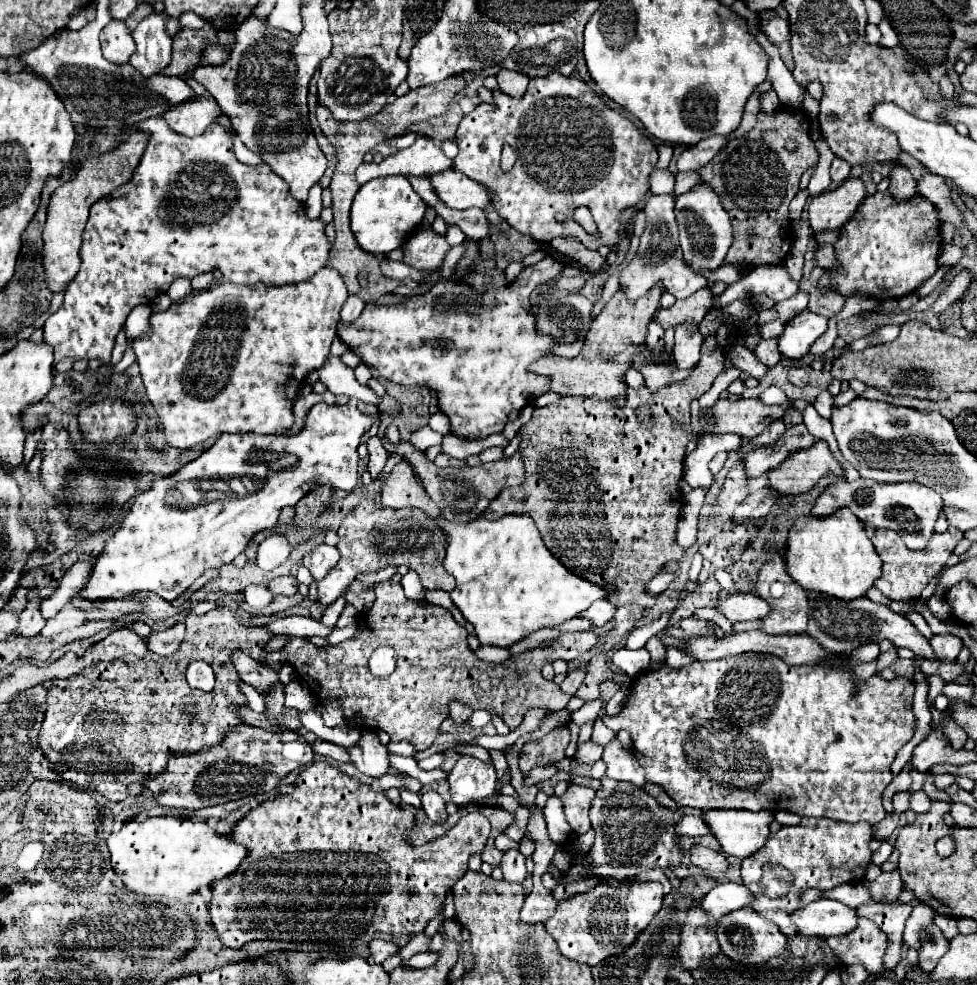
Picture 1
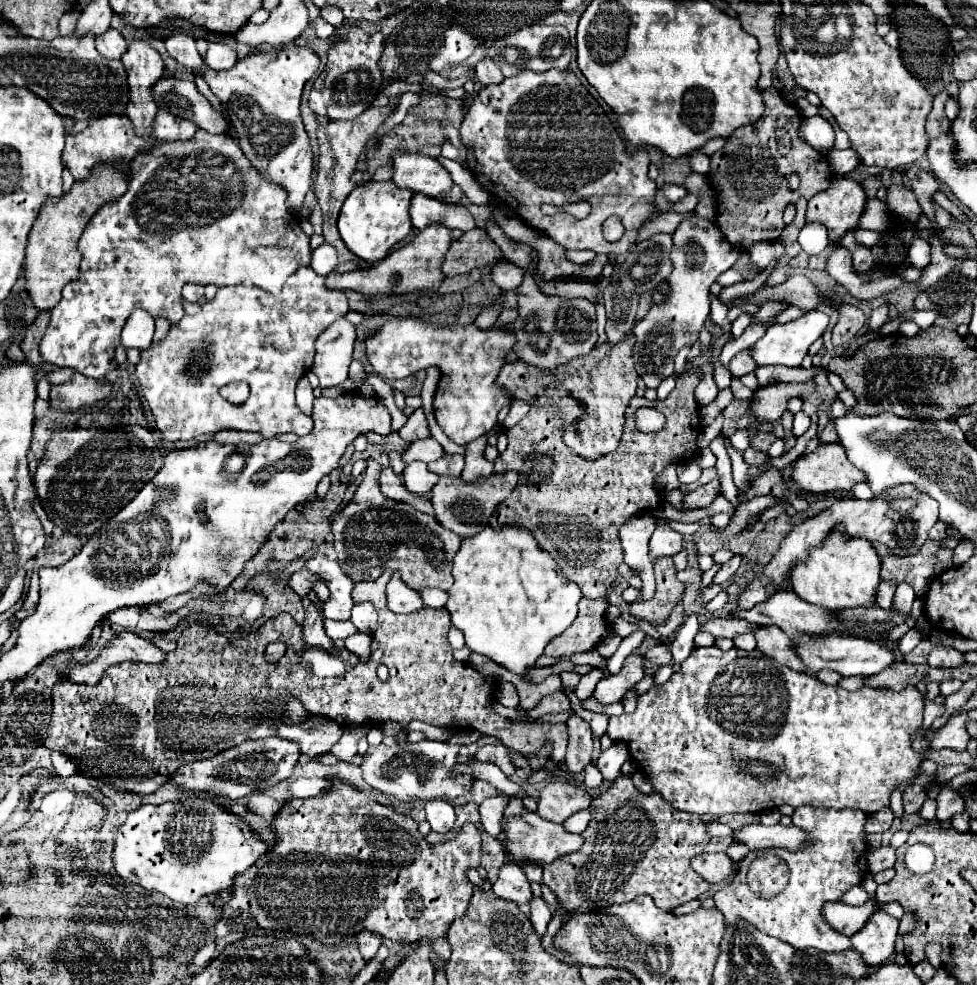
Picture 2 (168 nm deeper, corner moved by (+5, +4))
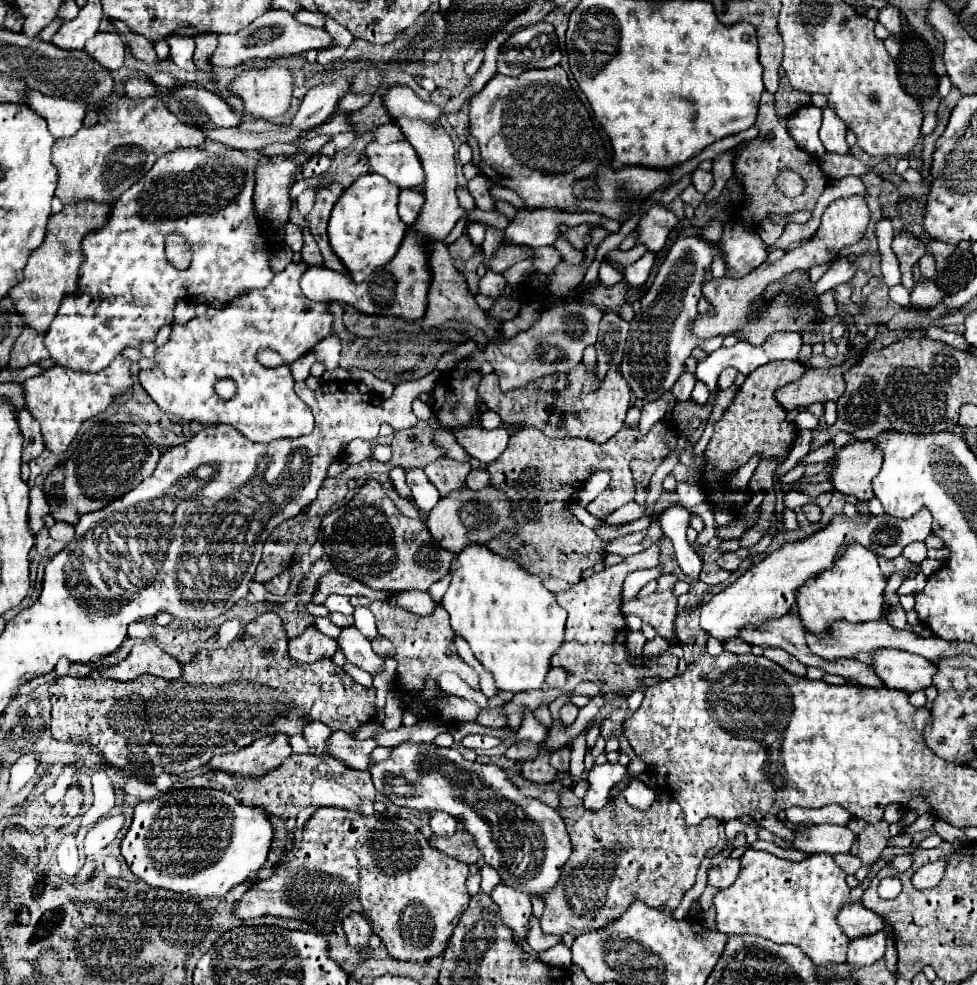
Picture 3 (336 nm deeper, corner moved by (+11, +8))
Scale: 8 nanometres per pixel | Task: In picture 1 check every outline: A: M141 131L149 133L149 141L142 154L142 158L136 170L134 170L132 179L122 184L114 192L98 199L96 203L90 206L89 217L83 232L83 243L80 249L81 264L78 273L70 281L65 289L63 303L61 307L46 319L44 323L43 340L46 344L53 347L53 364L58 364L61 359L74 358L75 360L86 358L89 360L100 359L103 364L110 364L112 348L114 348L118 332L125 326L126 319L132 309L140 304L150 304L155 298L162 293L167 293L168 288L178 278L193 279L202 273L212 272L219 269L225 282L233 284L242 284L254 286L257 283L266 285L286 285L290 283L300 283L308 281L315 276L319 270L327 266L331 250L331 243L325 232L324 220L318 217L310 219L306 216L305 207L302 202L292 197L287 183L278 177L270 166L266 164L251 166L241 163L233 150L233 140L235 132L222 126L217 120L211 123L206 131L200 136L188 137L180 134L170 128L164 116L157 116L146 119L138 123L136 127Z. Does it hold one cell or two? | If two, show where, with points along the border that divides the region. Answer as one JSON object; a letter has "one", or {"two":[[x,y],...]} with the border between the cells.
{"A":"one"}

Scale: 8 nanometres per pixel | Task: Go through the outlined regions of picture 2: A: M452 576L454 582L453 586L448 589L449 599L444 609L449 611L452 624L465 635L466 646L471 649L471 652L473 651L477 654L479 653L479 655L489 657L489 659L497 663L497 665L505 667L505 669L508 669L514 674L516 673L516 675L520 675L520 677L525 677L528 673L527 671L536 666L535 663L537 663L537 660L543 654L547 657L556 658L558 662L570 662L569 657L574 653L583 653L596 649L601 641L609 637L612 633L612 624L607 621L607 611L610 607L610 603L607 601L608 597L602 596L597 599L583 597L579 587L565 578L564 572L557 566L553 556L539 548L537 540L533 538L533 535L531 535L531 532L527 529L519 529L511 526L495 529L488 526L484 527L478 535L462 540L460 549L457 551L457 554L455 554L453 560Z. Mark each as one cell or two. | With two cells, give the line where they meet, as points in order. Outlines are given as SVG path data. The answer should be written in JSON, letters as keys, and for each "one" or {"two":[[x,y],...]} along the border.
{"A":{"two":[[583,597],[577,603],[577,614],[572,623],[544,649],[544,653]]}}

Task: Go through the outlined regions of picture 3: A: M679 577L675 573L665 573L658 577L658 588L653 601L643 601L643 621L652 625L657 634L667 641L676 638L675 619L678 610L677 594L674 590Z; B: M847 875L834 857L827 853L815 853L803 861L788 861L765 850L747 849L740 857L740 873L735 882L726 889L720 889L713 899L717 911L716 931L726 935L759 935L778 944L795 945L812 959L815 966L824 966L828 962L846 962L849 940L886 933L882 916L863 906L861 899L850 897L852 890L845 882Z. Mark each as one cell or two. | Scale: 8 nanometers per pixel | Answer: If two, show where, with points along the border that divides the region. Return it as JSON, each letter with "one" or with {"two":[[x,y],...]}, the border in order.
{"A":"one","B":{"two":[[862,905],[856,902],[843,904],[835,915],[836,923],[849,939]]}}

